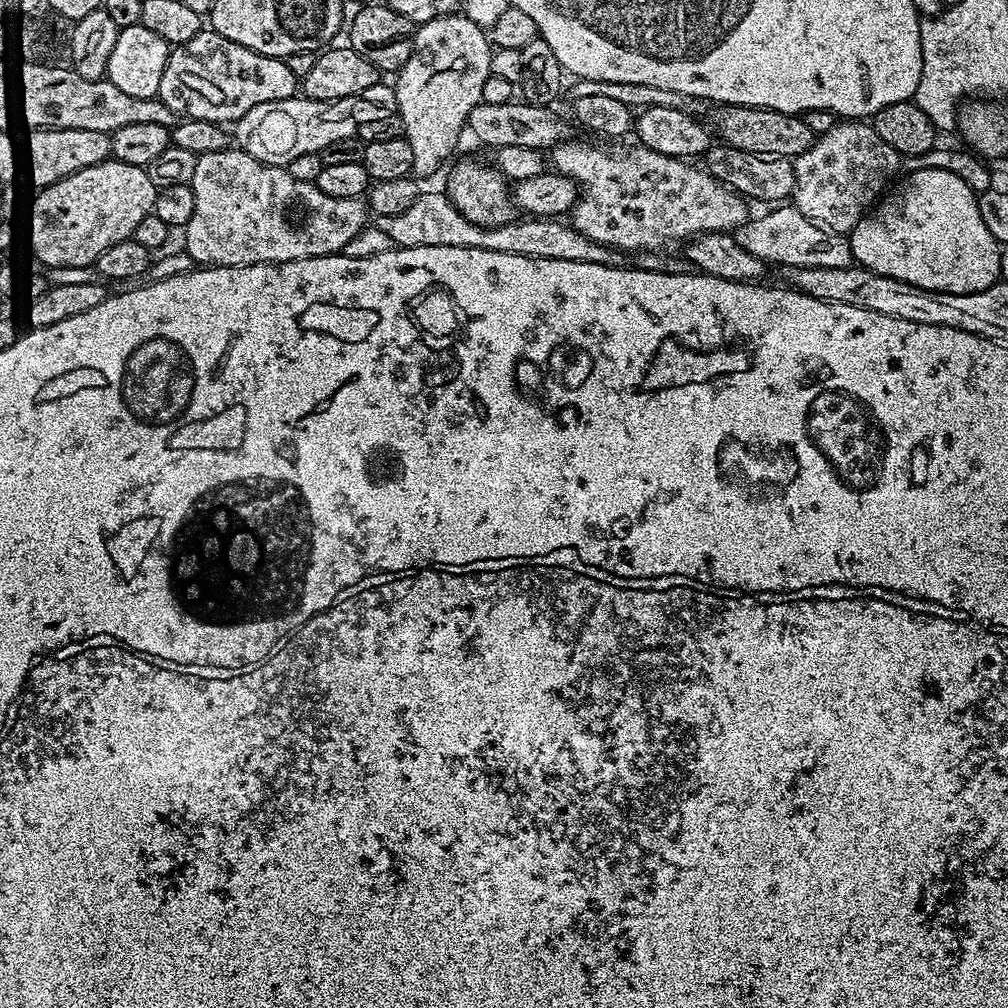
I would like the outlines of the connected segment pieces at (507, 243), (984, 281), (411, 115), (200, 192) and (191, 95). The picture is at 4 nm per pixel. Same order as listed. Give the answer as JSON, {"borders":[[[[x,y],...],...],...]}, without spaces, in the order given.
{"borders":[[[[421,191],[416,201],[408,209],[402,210],[402,214],[377,216],[374,224],[382,230],[382,234],[387,234],[391,243],[398,248],[458,246],[459,248],[494,250],[502,254],[522,254],[530,258],[594,262],[611,268],[622,268],[626,264],[625,253],[586,238],[586,234],[582,234],[577,228],[569,226],[560,218],[517,218],[508,224],[493,228],[483,228],[472,224],[470,218],[462,218],[454,202],[450,202],[450,198],[443,191]]],[[[918,169],[909,171],[905,176],[900,185],[897,183],[867,216],[860,219],[858,226],[854,226],[847,237],[853,261],[859,267],[872,270],[874,274],[898,278],[898,282],[908,282],[910,286],[935,292],[970,294],[986,290],[991,284],[997,283],[1001,279],[1001,245],[997,244],[990,230],[986,230],[982,214],[978,214],[977,193],[950,170]]],[[[460,12],[436,16],[417,27],[411,56],[397,73],[393,87],[396,112],[414,157],[411,173],[417,179],[434,175],[455,150],[470,110],[482,102],[483,83],[491,76],[493,51],[487,31]]],[[[229,146],[227,150],[217,152],[203,152],[196,157],[194,174],[192,175],[192,193],[194,194],[194,214],[190,222],[184,225],[182,235],[184,235],[183,247],[193,262],[200,266],[219,266],[222,268],[233,268],[234,266],[250,266],[251,264],[281,264],[291,260],[301,260],[302,258],[314,258],[315,256],[334,256],[343,253],[346,242],[354,238],[354,234],[362,231],[370,220],[370,213],[367,203],[363,199],[354,198],[330,198],[318,190],[315,182],[310,180],[299,180],[294,178],[287,170],[287,167],[274,164],[259,164],[253,156],[240,151],[235,146]]],[[[201,30],[198,34],[194,34],[194,38],[190,38],[184,44],[175,45],[169,51],[158,99],[166,106],[170,106],[170,110],[176,113],[177,117],[209,120],[224,126],[242,118],[246,110],[254,110],[254,106],[262,106],[262,102],[285,100],[297,95],[297,92],[298,77],[281,57],[258,54],[246,46],[238,46],[238,42],[230,42],[230,38],[222,38],[222,34]]]]}

